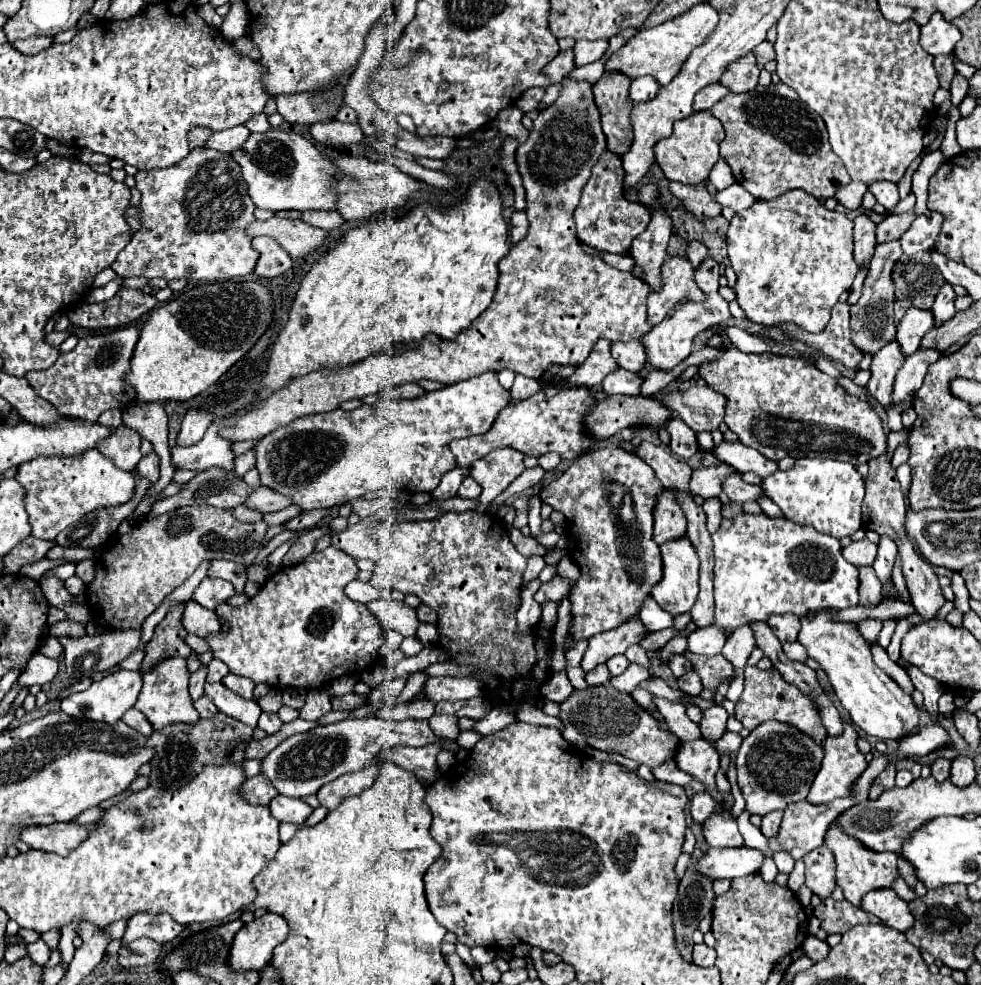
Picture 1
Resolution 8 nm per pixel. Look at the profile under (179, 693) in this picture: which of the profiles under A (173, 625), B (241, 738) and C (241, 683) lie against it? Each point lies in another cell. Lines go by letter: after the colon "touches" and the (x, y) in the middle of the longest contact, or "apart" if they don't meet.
A: touches (162, 660)
B: touches (177, 722)
C: apart

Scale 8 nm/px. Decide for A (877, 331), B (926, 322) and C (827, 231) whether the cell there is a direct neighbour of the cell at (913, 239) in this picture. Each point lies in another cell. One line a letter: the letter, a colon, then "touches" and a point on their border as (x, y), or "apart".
A: touches (901, 246)
B: apart
C: apart

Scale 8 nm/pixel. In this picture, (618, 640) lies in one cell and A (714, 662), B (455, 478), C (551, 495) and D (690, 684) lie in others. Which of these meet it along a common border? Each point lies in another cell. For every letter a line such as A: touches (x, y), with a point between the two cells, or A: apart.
A: apart
B: apart
C: touches (613, 628)
D: apart

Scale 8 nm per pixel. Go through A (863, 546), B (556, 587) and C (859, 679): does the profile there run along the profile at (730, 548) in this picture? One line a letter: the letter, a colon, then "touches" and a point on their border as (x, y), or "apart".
A: touches (847, 559)
B: apart
C: touches (819, 611)

